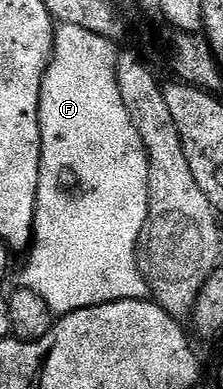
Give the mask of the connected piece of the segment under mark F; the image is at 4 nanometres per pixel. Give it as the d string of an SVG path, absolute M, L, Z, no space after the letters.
M62 24L54 38L53 62L45 73L45 88L41 90L41 183L37 196L37 208L42 218L49 217L49 233L38 236L38 244L28 254L29 262L21 273L20 288L35 291L47 303L55 315L74 313L87 307L95 307L112 301L139 301L150 296L149 284L145 281L142 262L139 260L139 246L143 241L145 224L149 218L149 153L123 103L121 84L117 81L117 60L119 49L114 42L103 35L85 31L83 27Z

